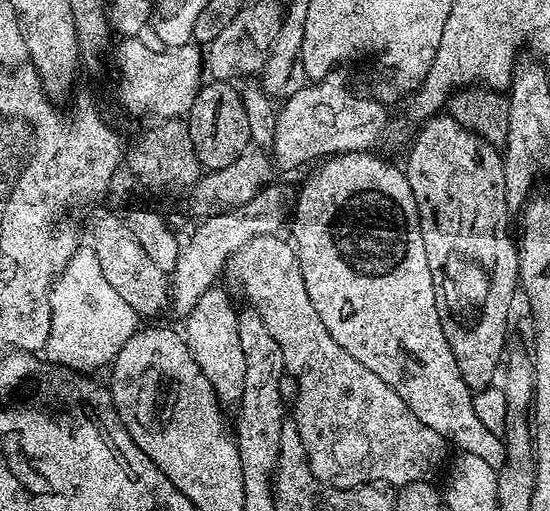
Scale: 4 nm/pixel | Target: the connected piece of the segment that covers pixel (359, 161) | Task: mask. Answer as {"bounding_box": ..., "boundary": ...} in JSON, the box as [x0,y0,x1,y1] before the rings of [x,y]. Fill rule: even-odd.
{"bounding_box":[291,150,507,469],"boundary":[[[364,150],[340,152],[326,157],[320,163],[323,165],[304,182],[303,189],[295,200],[295,225],[291,228],[292,234],[295,235],[293,247],[295,255],[299,258],[301,278],[305,278],[305,290],[309,290],[309,302],[313,302],[313,310],[321,314],[321,322],[325,322],[325,330],[329,330],[333,342],[337,342],[341,350],[353,354],[353,358],[357,358],[361,366],[373,370],[373,374],[377,374],[377,378],[381,378],[381,382],[385,382],[392,388],[401,398],[401,402],[405,402],[405,406],[409,406],[409,410],[413,410],[413,414],[417,414],[417,418],[421,418],[421,422],[429,426],[429,430],[437,430],[437,434],[441,434],[444,440],[454,447],[456,444],[455,448],[459,452],[477,454],[492,468],[501,469],[507,461],[507,446],[504,437],[498,432],[489,430],[481,419],[477,418],[472,400],[473,390],[465,382],[465,378],[461,378],[457,358],[453,358],[453,350],[449,350],[449,341],[445,339],[445,330],[441,330],[441,318],[437,318],[437,298],[433,298],[433,274],[429,270],[429,257],[425,254],[425,238],[421,238],[417,202],[413,198],[413,190],[409,190],[407,173],[402,167],[394,168],[389,161],[382,160],[381,157],[374,156],[375,154],[374,151]]]}

